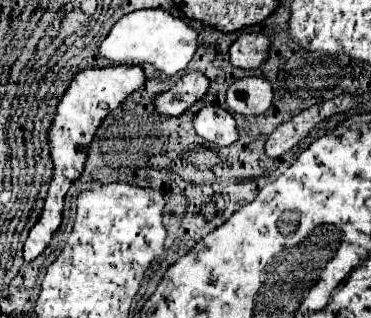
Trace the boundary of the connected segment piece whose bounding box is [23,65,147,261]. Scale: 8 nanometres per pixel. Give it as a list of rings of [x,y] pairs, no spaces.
[[[117,65],[117,67],[105,67],[105,69],[87,69],[87,71],[83,71],[83,73],[79,73],[75,77],[71,87],[63,95],[63,99],[61,99],[61,103],[57,107],[55,121],[53,121],[53,125],[49,129],[51,157],[53,157],[53,163],[55,163],[53,181],[49,185],[49,195],[45,199],[43,215],[41,215],[41,219],[37,221],[37,225],[31,229],[31,233],[27,237],[27,243],[25,243],[25,249],[23,249],[25,261],[37,259],[47,249],[47,245],[51,243],[51,237],[59,229],[61,219],[63,219],[65,195],[67,195],[71,183],[79,179],[79,175],[81,175],[81,171],[85,167],[89,145],[91,145],[99,125],[131,93],[141,89],[145,85],[145,81],[147,81],[147,75],[145,75],[143,67],[139,67],[139,65]]]

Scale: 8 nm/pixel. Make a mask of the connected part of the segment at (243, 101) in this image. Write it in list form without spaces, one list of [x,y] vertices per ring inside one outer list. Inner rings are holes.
[[[263,77],[235,81],[227,91],[227,107],[237,115],[261,115],[273,103],[271,83]]]

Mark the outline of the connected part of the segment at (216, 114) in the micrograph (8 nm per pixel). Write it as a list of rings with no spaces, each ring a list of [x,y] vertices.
[[[217,105],[203,107],[193,119],[197,135],[215,143],[215,145],[231,145],[239,139],[237,123],[233,115]]]

